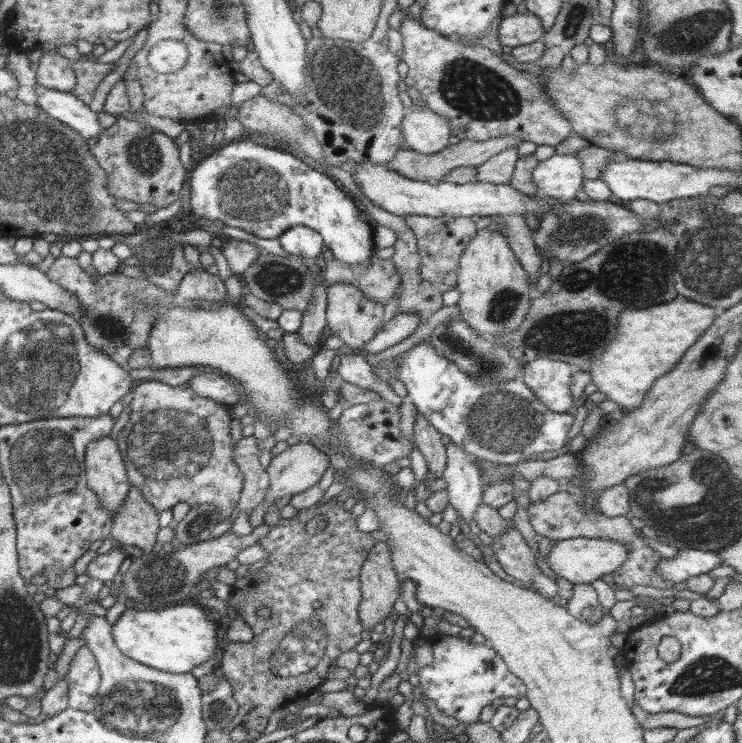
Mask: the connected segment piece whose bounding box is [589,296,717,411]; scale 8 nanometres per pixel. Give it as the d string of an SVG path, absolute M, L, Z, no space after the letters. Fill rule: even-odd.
M684 296L654 308L622 312L618 338L610 342L606 352L594 360L589 370L597 390L605 393L606 399L622 406L623 411L640 406L654 380L670 372L680 362L686 350L698 342L716 317L716 308L686 300Z

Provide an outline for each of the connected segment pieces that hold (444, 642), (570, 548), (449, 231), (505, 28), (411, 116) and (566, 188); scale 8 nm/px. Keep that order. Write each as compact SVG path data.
M460 636L445 637L432 645L434 660L420 669L418 678L422 695L434 700L444 716L455 717L461 723L480 722L482 709L497 698L526 697L523 681L507 668L506 662L487 643L476 644Z
M578 537L557 540L550 548L546 562L558 576L566 578L572 584L591 584L593 580L616 571L626 559L628 559L628 548L620 542Z
M404 216L407 226L414 232L417 241L417 252L420 256L420 276L429 281L433 287L450 289L457 285L459 258L472 241L482 222L466 216L442 217Z
M514 13L500 21L498 37L504 46L519 47L532 44L542 38L543 26L536 16L525 13Z
M426 104L413 105L402 120L406 148L434 155L450 145L450 126L446 118L432 112Z
M554 155L539 162L533 171L533 182L538 188L538 200L562 205L562 202L575 198L583 188L582 162L578 157Z

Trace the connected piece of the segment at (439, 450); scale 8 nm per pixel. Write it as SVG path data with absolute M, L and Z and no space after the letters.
M416 412L413 442L424 455L429 472L432 472L436 479L441 478L447 458L446 447L441 442L441 436L440 432L432 427L420 412Z

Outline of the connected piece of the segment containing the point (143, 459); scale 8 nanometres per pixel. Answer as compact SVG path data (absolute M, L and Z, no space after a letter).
M142 380L132 388L133 400L129 403L130 420L115 440L124 459L124 466L131 486L136 486L141 494L158 512L171 510L178 503L188 503L191 508L206 502L212 502L221 508L222 520L231 515L236 508L244 475L234 462L232 436L230 432L230 413L226 403L198 395L190 383L171 386L161 381Z

